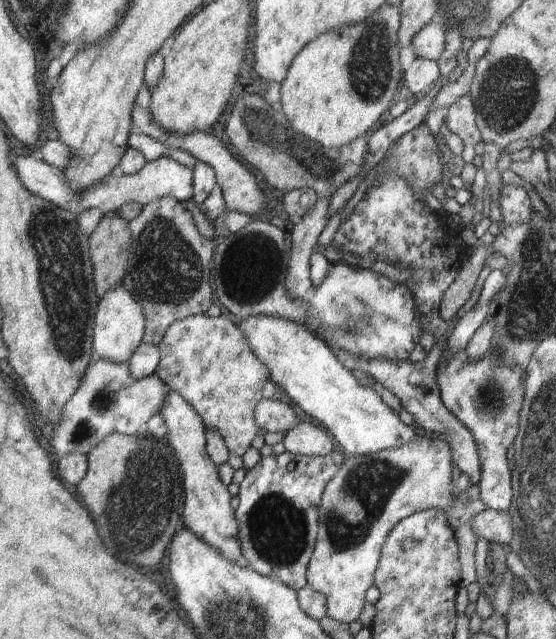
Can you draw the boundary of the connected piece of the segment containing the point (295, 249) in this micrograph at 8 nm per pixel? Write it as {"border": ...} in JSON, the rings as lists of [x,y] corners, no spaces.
{"border":[[[318,198],[316,206],[294,225],[288,256],[286,292],[294,300],[303,300],[312,288],[309,258],[316,249],[322,230],[327,223],[329,199]]]}

